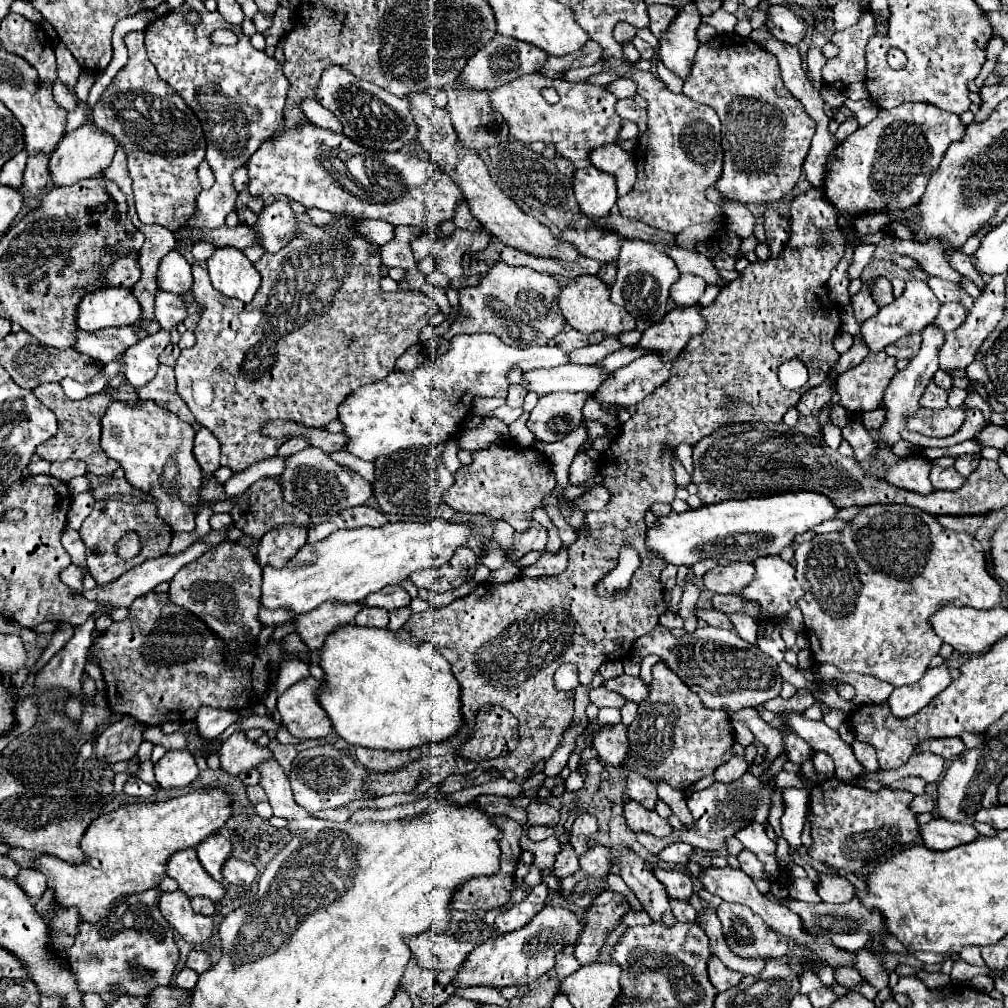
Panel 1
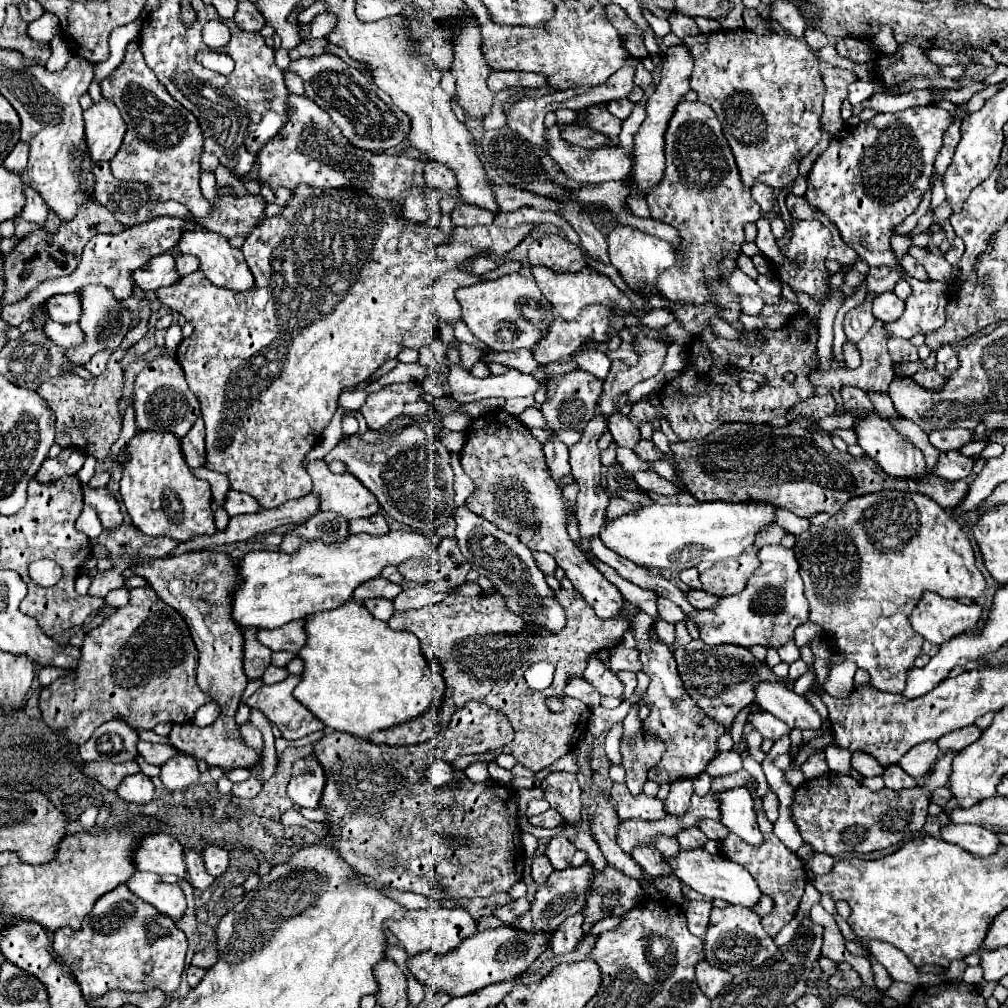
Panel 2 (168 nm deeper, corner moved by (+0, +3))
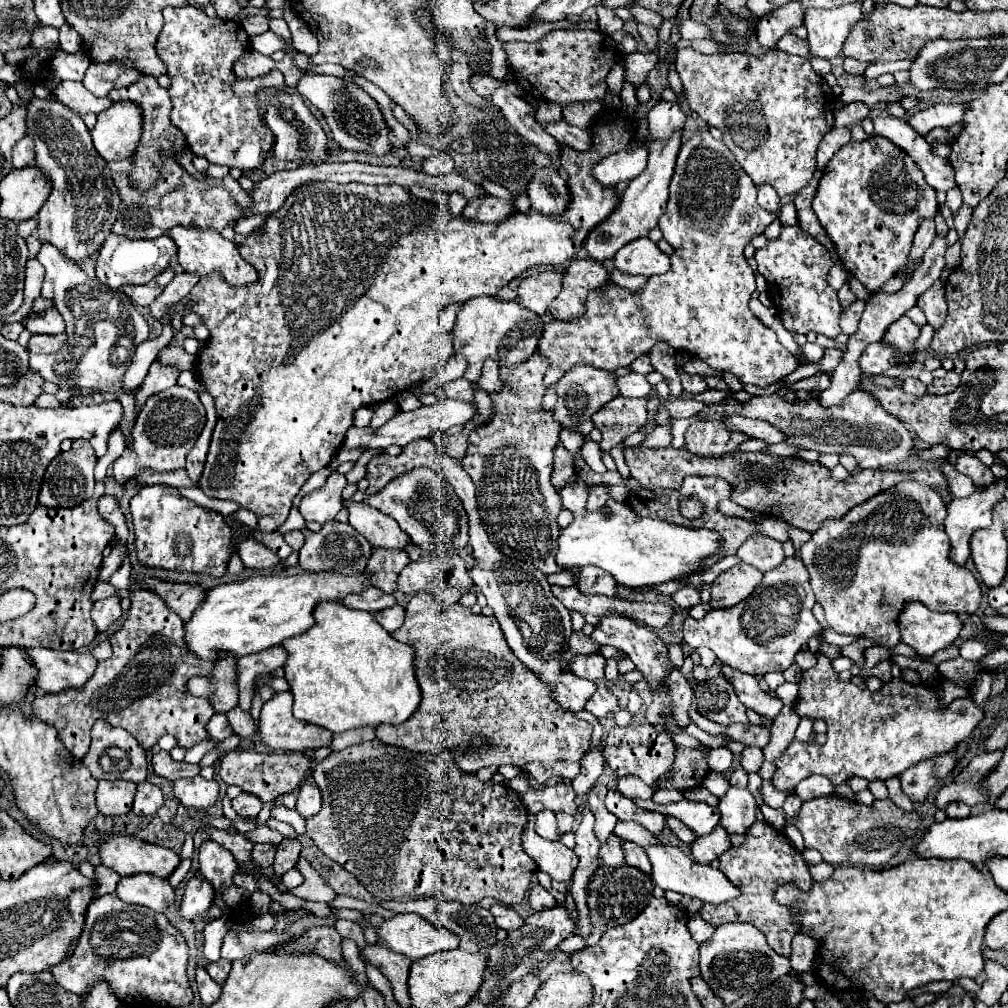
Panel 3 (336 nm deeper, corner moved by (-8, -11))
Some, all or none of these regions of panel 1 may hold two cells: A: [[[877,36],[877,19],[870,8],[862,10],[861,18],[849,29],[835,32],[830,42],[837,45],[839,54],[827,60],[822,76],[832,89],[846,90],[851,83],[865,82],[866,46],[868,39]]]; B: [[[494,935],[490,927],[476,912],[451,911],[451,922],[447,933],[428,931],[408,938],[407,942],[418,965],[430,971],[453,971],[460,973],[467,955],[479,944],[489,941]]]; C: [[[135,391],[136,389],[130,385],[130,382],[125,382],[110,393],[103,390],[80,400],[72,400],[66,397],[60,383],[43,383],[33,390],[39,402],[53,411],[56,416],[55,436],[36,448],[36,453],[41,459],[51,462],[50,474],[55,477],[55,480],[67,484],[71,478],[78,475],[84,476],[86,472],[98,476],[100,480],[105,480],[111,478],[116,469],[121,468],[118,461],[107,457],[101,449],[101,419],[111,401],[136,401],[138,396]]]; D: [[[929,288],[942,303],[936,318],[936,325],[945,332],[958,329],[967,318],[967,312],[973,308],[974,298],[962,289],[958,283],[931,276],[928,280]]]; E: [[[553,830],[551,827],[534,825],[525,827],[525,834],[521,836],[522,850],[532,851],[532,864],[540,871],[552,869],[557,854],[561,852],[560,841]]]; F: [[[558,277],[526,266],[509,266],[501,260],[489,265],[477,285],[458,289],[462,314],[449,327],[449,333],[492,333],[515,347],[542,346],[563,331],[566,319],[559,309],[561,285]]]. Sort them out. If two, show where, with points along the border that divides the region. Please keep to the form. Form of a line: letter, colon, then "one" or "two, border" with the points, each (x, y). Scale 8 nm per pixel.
A: one
B: one
C: two, border (51, 462), (81, 460), (87, 471)
D: two, border (942, 304), (948, 301), (956, 301), (966, 312)
E: two, border (525, 833), (534, 841), (543, 840), (550, 834), (553, 835)
F: one

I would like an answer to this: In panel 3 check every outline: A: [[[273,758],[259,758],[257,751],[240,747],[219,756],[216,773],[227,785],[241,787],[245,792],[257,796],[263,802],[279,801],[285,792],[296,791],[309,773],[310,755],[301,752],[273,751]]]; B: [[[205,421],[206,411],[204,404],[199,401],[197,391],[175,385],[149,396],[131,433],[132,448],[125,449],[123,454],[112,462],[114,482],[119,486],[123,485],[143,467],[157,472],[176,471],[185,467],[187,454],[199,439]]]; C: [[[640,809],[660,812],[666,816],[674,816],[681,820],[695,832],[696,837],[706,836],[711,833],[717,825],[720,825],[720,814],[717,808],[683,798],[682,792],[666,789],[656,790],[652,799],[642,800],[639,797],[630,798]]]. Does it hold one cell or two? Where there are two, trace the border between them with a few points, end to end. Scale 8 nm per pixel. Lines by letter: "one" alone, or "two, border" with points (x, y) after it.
A: one
B: one
C: two, border (651, 799), (656, 803), (668, 803), (683, 799)

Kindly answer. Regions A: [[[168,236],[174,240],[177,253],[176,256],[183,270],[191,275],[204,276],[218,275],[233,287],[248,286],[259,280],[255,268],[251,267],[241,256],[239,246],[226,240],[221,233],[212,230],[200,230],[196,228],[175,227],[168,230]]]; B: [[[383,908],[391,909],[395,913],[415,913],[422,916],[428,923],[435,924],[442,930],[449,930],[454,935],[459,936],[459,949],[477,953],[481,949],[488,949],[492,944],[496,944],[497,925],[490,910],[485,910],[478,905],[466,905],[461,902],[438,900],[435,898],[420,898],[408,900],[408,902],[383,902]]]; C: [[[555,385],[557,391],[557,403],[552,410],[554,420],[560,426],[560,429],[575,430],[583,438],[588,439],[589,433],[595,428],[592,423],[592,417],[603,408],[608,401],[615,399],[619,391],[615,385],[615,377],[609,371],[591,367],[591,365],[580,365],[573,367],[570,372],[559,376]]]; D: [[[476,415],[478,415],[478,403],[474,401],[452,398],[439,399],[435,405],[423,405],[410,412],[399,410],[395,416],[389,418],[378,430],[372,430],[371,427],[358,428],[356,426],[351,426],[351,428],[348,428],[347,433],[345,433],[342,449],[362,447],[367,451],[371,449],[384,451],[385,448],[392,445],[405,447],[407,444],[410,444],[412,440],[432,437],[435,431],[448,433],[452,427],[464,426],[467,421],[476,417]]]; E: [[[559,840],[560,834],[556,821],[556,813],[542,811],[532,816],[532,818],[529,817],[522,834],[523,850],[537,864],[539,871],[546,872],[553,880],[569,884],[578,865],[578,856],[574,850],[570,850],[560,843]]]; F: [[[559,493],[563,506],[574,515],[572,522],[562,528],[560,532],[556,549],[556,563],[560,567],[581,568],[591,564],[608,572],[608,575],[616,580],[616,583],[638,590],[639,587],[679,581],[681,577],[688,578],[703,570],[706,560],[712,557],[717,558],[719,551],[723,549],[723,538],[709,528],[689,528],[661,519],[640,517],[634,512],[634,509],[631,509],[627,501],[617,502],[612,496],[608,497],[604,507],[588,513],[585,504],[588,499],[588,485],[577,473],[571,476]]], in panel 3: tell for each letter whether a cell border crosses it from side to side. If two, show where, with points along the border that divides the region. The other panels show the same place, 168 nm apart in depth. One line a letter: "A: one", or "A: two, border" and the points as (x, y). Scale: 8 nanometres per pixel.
A: one
B: one
C: one
D: one
E: two, border (532, 817), (534, 829), (541, 836), (558, 841)
F: one

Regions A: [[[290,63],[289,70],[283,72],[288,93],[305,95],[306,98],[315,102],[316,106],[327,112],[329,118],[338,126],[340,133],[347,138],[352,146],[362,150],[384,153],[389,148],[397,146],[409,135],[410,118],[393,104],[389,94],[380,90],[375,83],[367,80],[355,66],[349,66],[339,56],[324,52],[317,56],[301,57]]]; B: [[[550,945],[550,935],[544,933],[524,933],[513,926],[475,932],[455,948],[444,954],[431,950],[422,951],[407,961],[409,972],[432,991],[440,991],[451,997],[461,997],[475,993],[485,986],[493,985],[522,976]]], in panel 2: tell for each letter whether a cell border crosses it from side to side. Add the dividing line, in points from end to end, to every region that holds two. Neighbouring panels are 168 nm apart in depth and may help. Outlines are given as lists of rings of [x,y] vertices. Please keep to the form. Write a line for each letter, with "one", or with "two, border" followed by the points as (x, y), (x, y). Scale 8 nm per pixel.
A: two, border (289, 71), (293, 71), (302, 81), (304, 94)
B: one

